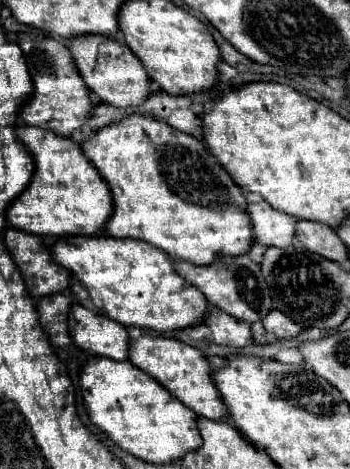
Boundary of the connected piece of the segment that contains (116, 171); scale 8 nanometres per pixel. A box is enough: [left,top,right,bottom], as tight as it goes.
[81,114,255,264]

